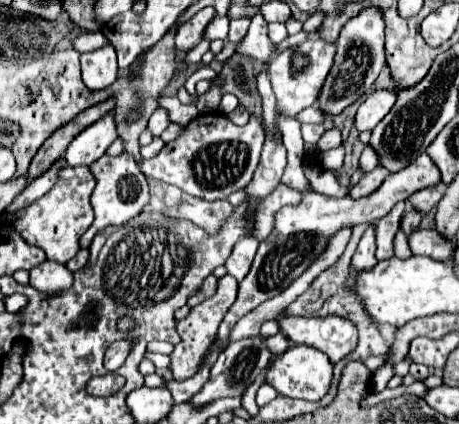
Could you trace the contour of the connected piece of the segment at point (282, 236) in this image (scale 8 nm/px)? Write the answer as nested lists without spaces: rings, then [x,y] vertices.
[[[282,118],[280,130],[284,136],[284,146],[288,150],[288,164],[286,164],[286,170],[282,176],[282,184],[286,184],[292,190],[298,190],[302,200],[300,200],[300,204],[284,206],[276,212],[274,230],[266,240],[260,242],[260,248],[256,252],[252,268],[250,268],[248,276],[242,280],[242,284],[238,286],[238,298],[230,306],[228,314],[224,316],[224,320],[220,324],[218,338],[226,338],[226,334],[230,332],[230,326],[234,326],[234,322],[238,318],[242,318],[242,314],[248,314],[256,306],[266,302],[268,298],[274,298],[274,294],[280,294],[282,290],[286,290],[286,286],[290,286],[290,282],[294,282],[294,278],[304,274],[308,270],[308,266],[326,250],[328,242],[334,238],[336,232],[340,232],[342,228],[356,226],[356,224],[376,222],[382,216],[386,216],[396,202],[406,200],[410,194],[414,194],[422,188],[428,188],[432,184],[438,184],[442,180],[440,170],[438,170],[438,166],[434,166],[430,156],[418,156],[404,170],[390,174],[382,182],[382,186],[378,190],[374,190],[374,194],[368,194],[364,198],[352,198],[350,194],[346,194],[344,198],[326,196],[326,194],[316,192],[310,186],[308,178],[304,176],[304,170],[302,170],[304,140],[300,136],[300,122],[296,122],[294,118]]]

